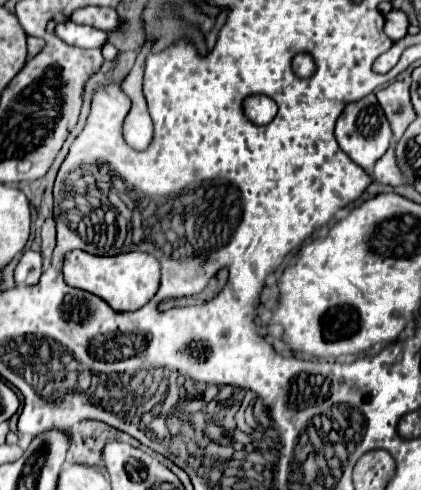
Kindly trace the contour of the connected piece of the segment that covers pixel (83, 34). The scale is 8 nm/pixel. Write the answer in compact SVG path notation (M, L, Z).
M71 20L57 26L57 36L63 42L71 46L81 46L81 48L101 48L107 42L105 32L97 28L89 28L89 26L77 26Z

